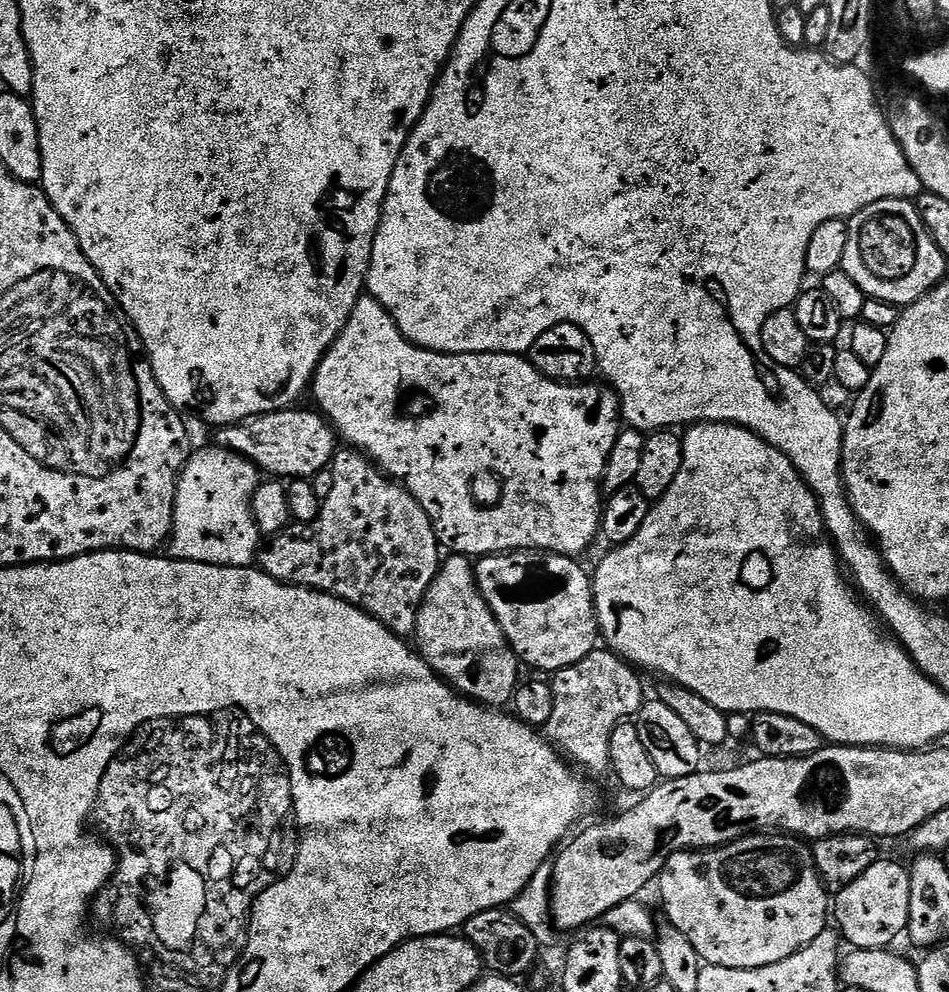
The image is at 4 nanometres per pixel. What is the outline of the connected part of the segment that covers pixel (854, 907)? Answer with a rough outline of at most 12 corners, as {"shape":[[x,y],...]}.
{"shape":[[876,860],[834,896],[853,949],[908,931],[909,869]]}

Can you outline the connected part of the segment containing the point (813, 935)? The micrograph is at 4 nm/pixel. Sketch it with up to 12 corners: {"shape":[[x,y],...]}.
{"shape":[[811,847],[679,852],[663,915],[705,965],[768,967],[830,924]]}

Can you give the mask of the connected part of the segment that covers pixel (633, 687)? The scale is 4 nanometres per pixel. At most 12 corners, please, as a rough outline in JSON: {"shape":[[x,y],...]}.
{"shape":[[591,652],[550,680],[542,729],[577,769],[607,773],[610,734],[646,703],[633,665]]}

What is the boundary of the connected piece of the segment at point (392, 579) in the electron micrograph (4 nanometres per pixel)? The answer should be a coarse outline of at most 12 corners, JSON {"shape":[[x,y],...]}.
{"shape":[[340,450],[312,524],[267,541],[280,584],[401,638],[442,563],[432,520]]}

